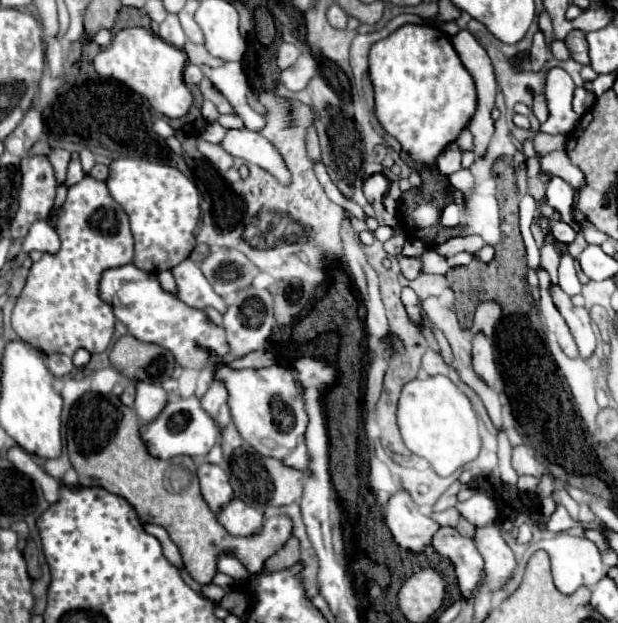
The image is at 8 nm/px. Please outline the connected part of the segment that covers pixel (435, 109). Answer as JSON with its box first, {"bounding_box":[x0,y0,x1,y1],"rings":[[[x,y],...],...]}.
{"bounding_box":[370,25,476,163],"rings":[[[402,25],[386,39],[380,39],[370,49],[370,81],[376,95],[376,117],[380,125],[396,137],[404,151],[420,163],[432,163],[442,149],[458,139],[468,119],[476,109],[474,81],[454,51],[450,37],[436,27],[428,25]]]}

